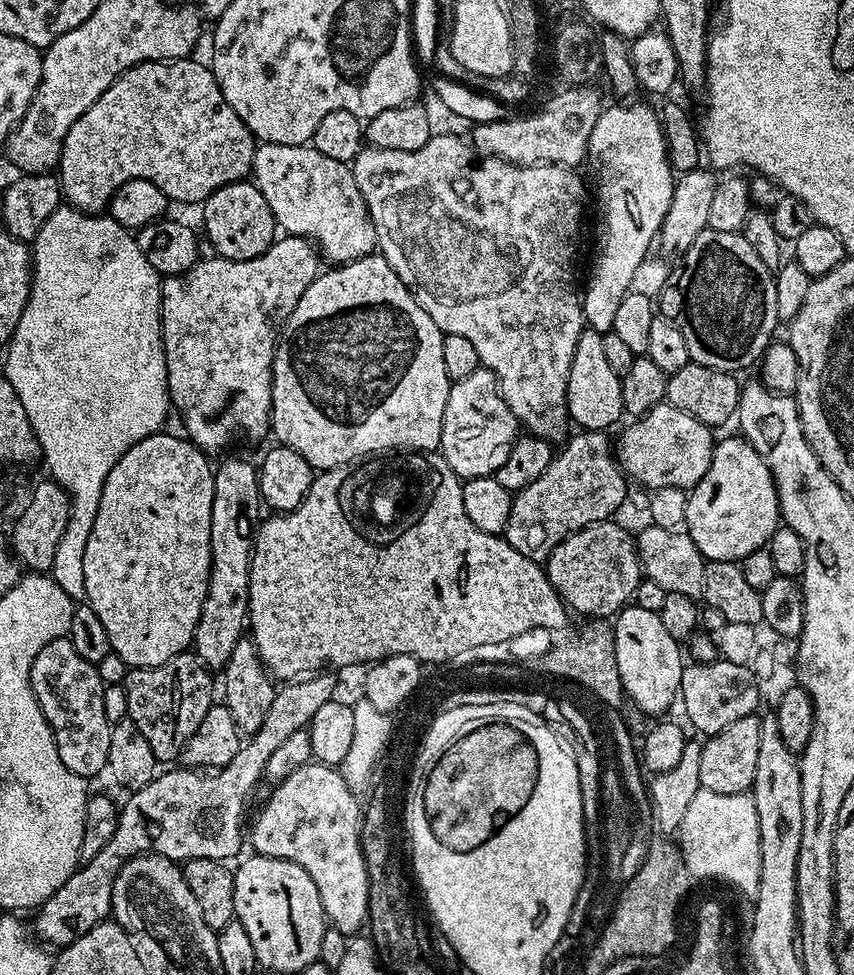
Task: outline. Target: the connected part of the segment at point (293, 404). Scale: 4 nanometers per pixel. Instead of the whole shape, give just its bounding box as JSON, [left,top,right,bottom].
[271,254,450,470]

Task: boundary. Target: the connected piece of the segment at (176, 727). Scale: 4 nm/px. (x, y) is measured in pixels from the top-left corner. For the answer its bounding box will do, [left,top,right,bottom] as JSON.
[123,650,214,762]

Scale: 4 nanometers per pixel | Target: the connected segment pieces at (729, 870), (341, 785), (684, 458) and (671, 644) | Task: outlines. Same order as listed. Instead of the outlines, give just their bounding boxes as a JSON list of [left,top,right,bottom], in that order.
[[678,788,760,898],[252,762,368,938],[615,402,714,490],[614,602,686,718]]

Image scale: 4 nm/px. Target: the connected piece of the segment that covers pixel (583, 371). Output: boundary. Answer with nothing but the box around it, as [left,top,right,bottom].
[568,327,625,432]

